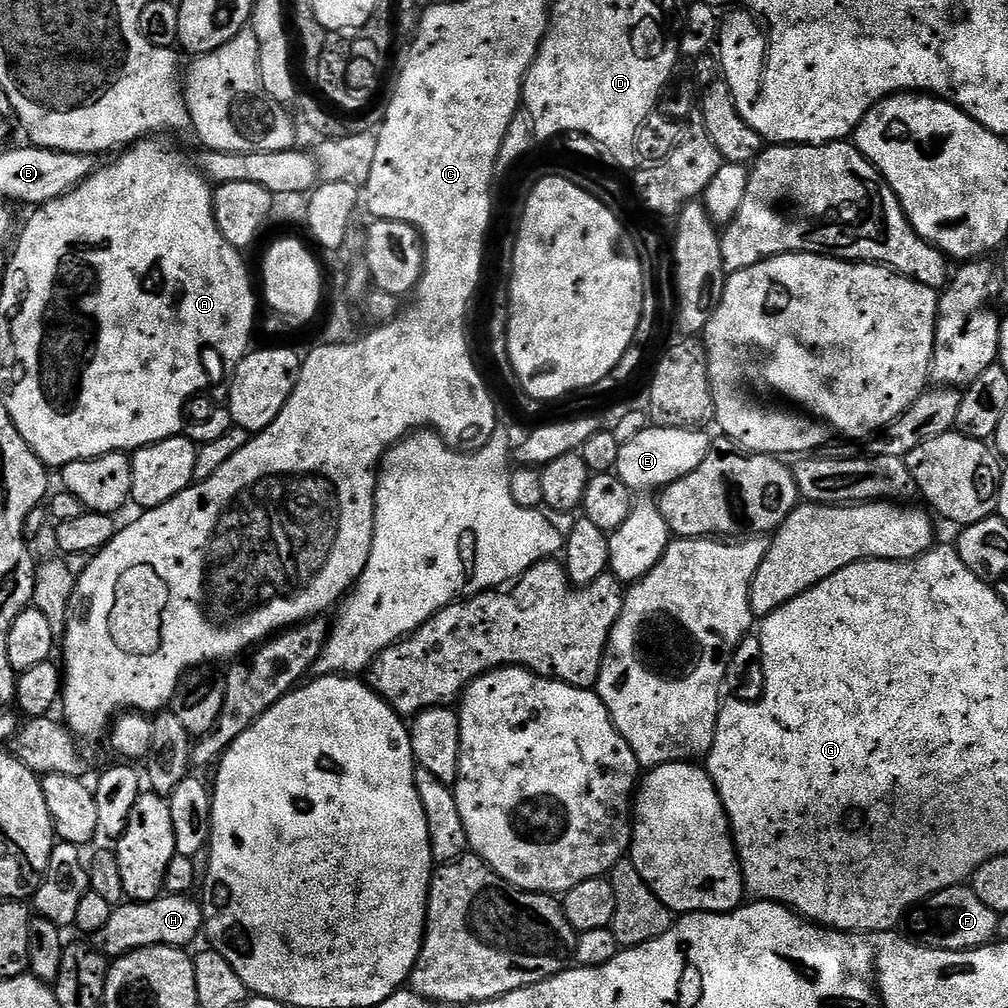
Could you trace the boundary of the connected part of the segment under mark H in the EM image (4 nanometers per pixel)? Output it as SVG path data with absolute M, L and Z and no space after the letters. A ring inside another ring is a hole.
M161 894L155 900L150 902L125 902L117 904L112 909L110 919L106 921L106 926L102 926L102 930L98 930L94 934L94 947L97 952L101 952L103 956L115 958L117 956L125 956L128 952L137 952L140 948L157 948L158 946L166 946L167 948L187 949L188 944L192 944L196 940L196 935L201 935L204 927L204 909L199 899L192 900L191 895L187 896L170 896Z

